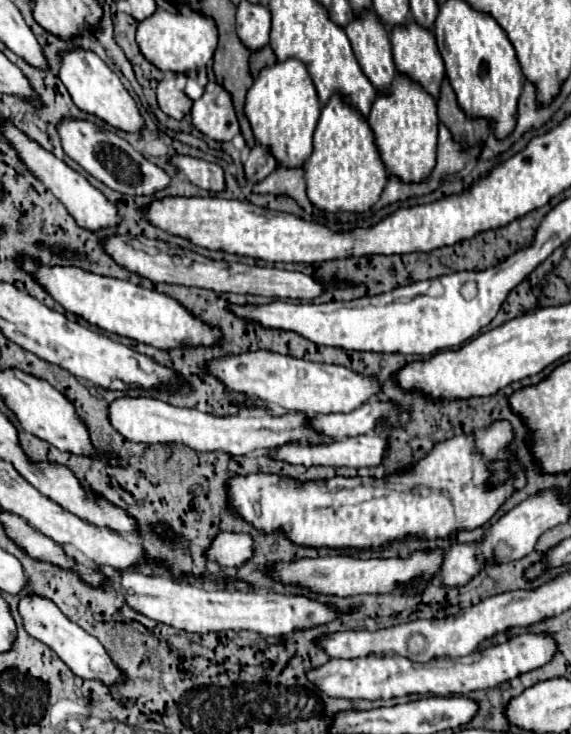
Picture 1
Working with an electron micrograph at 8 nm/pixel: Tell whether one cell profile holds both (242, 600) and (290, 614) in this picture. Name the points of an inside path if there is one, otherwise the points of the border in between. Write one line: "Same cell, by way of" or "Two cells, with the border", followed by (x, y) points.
Same cell, by way of (264, 614)

